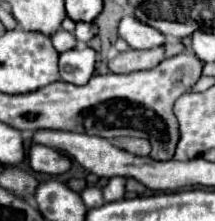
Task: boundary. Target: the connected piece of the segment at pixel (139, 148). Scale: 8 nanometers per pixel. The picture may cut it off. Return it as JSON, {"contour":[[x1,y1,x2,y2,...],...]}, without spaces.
{"contour":[[119,137,119,139,115,139,115,147,125,149,135,155,143,155,143,157,149,155,149,151,151,151,151,143,145,139,137,139,137,137]]}

